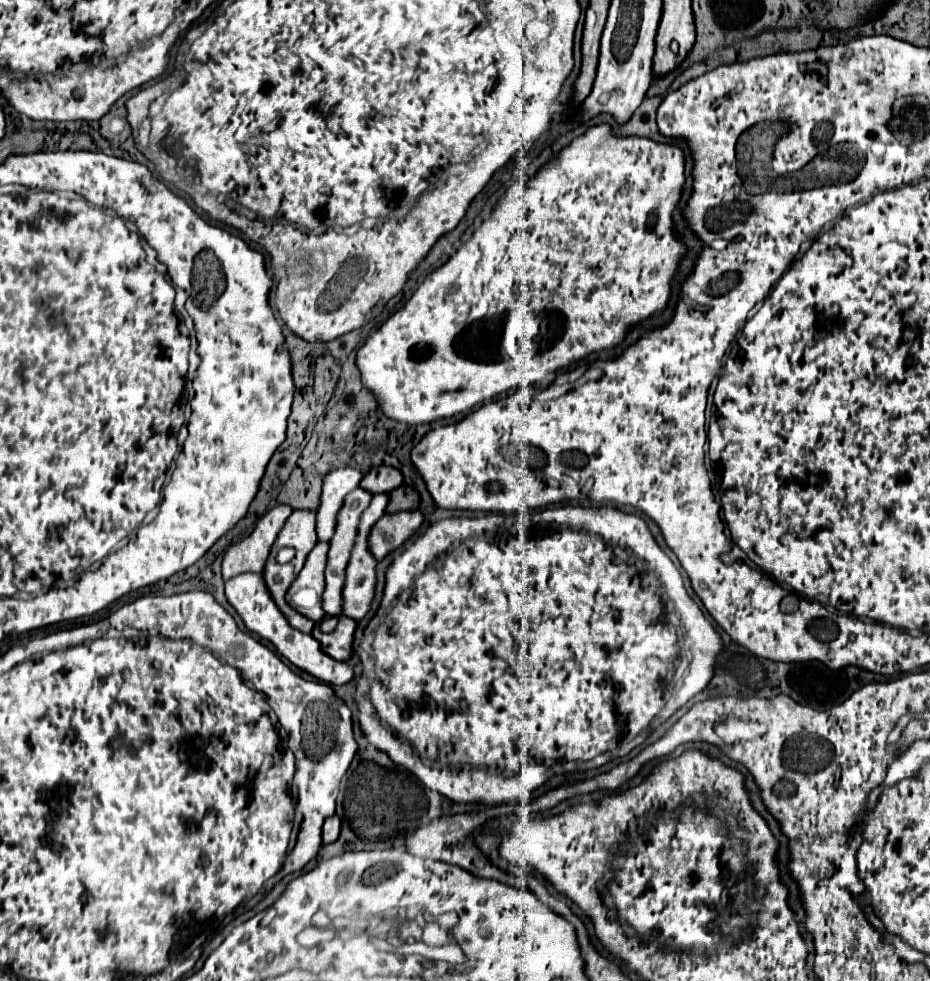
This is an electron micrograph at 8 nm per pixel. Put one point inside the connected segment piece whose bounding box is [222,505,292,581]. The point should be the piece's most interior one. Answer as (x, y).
(248, 556)

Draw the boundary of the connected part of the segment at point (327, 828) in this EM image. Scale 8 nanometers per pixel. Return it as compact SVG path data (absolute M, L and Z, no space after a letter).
M336 815L328 817L324 821L324 827L322 827L322 841L324 843L334 843L340 835L340 819Z

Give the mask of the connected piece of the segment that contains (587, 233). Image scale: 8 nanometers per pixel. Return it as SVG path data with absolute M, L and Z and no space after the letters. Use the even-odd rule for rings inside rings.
M598 125L598 127L590 127L584 133L584 137L574 139L552 161L548 161L548 165L544 165L536 173L536 177L526 183L526 189L513 191L510 187L504 199L494 209L494 213L490 215L490 219L482 223L482 227L472 235L470 241L462 245L457 250L458 253L444 267L430 273L424 279L424 283L418 287L418 291L412 295L412 299L404 305L404 309L394 313L358 349L358 367L364 379L364 385L372 389L374 395L380 399L380 407L384 415L396 421L404 421L404 423L430 423L434 419L452 417L456 413L468 413L474 409L474 405L486 399L492 399L508 389L516 389L524 383L526 385L540 383L548 379L550 375L554 375L558 369L572 365L574 361L590 355L592 351L600 351L606 347L610 349L618 345L624 339L624 333L632 325L636 325L638 321L654 313L660 313L668 303L670 281L674 279L682 253L686 251L686 247L682 247L682 243L672 231L672 211L678 207L680 189L684 183L684 157L682 155L684 153L676 145L664 145L664 143L656 143L644 137L618 139L618 137L612 137L608 125ZM588 191L590 191L592 201L580 201L580 199L576 201L576 193L588 193ZM652 215L656 217L654 223L650 223Z

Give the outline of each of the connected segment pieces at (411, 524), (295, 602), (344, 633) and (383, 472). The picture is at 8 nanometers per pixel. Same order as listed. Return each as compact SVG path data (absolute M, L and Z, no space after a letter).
M402 511L392 515L382 515L370 535L368 535L368 549L376 559L386 557L390 551L398 549L406 539L410 539L416 529L422 525L420 511Z
M304 587L304 589L298 589L294 595L292 595L292 599L287 603L292 606L296 611L302 608L312 608L316 607L316 605L321 604L322 595L318 595L312 587Z
M340 615L338 625L332 633L322 633L318 627L314 627L314 631L310 635L320 643L322 651L326 655L330 655L336 661L348 661L352 655L354 629L356 629L356 621Z
M372 467L360 481L360 487L368 493L390 493L400 485L402 473L394 467Z

